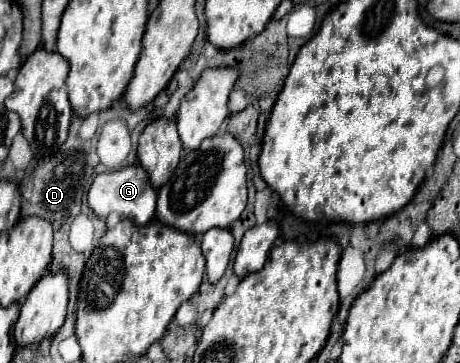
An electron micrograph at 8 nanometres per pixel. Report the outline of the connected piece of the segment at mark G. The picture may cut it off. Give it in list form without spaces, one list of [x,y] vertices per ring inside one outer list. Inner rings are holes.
[[[139,164],[121,168],[117,172],[97,174],[91,188],[89,188],[89,194],[87,194],[89,208],[101,220],[107,220],[113,212],[117,212],[121,218],[129,218],[137,224],[149,224],[153,220],[153,216],[155,216],[155,198],[157,198],[157,192],[151,186],[145,168],[141,168]]]

